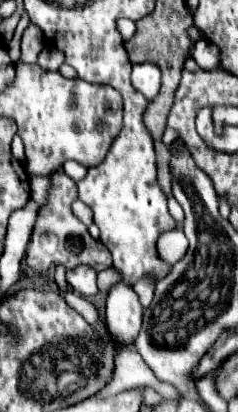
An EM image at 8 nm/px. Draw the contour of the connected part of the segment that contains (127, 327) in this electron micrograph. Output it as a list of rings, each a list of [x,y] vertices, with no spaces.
[[[118,283],[110,289],[106,299],[106,329],[120,347],[132,347],[142,325],[142,305],[134,289],[126,283]]]

